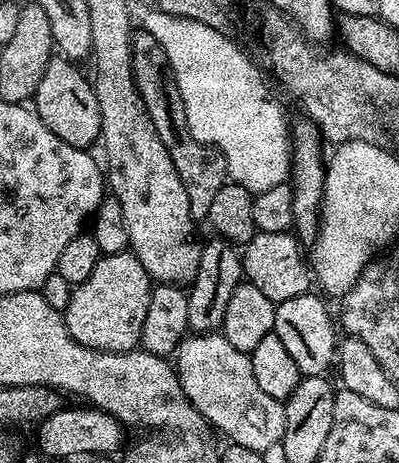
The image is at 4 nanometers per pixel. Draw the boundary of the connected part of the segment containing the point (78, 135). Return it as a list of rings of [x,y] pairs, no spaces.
[[[55,56],[51,58],[48,68],[44,68],[44,76],[40,80],[40,88],[36,88],[32,99],[32,109],[40,116],[42,123],[64,144],[72,144],[72,148],[90,150],[102,137],[102,121],[100,120],[100,104],[96,104],[96,92],[91,79],[78,71],[79,67],[69,58]]]

